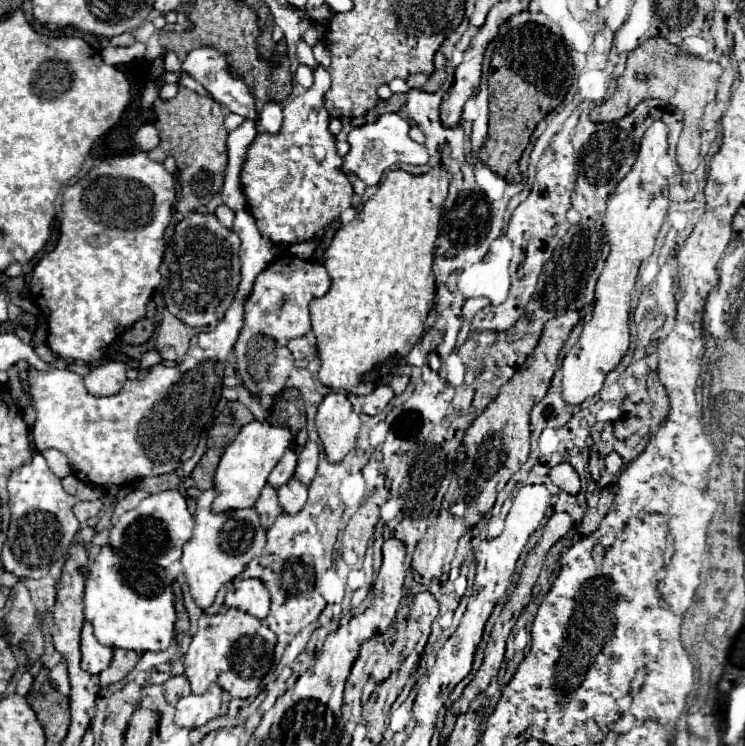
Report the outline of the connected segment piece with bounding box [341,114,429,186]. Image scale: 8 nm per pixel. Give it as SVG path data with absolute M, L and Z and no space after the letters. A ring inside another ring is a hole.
M383 114L377 122L373 124L365 124L359 128L353 128L349 132L347 142L357 142L351 144L351 150L347 156L343 156L343 164L341 164L341 172L345 174L357 174L367 186L377 186L385 179L383 174L387 168L391 168L397 162L405 162L405 164L427 164L429 162L429 154L427 148L423 144L417 144L409 138L409 124L399 116L399 114Z

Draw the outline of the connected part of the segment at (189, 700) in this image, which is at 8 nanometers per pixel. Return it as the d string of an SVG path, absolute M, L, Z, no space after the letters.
M211 684L205 694L183 696L175 706L175 724L181 728L199 728L221 714L223 688Z

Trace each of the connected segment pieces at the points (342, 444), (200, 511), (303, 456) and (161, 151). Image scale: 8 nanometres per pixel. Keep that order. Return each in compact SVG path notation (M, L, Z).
M345 392L327 394L319 404L315 422L327 460L341 462L347 456L347 452L355 448L357 434L361 428L361 418L359 414L353 412L347 394Z
M205 490L197 498L197 512L195 512L195 530L193 538L183 546L183 572L189 582L189 590L199 606L211 606L215 600L217 590L239 576L245 566L261 554L267 538L265 538L265 528L261 526L259 514L255 508L245 508L245 510L227 510L221 514L215 514L211 510L211 500L215 498L217 490Z
M307 442L305 448L299 454L299 464L297 464L297 470L295 470L295 478L301 480L307 486L315 478L317 464L319 464L319 454L321 454L321 448L319 448L317 442Z
M179 86L179 94L173 100L155 102L155 128L161 134L161 142L155 150L149 152L149 158L163 162L167 156L177 160L177 170L181 174L181 198L175 204L175 210L181 214L191 214L197 208L203 208L211 196L221 192L223 174L227 168L227 128L223 126L225 112L219 102L211 96L201 96L193 90Z

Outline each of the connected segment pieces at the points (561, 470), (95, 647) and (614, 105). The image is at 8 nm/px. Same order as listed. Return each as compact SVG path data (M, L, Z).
M567 462L553 466L551 472L549 472L549 478L551 478L551 482L553 482L555 486L559 486L563 492L567 492L567 494L571 494L571 496L577 496L579 488L581 488L581 486L579 486L579 476L577 476L577 472L575 472L573 466L567 464Z
M91 622L83 624L83 632L81 632L81 666L85 672L89 674L101 674L113 658L113 648L103 646L91 630Z
M649 38L637 50L633 50L627 58L627 68L621 78L617 78L617 92L613 98L595 106L589 114L593 122L615 122L627 116L639 102L647 98L659 98L671 102L685 114L685 132L681 132L677 160L681 170L695 172L699 166L699 120L703 116L703 108L715 100L717 80L721 76L721 66L717 62L705 62L695 56L685 54L681 48L669 44L663 38Z

